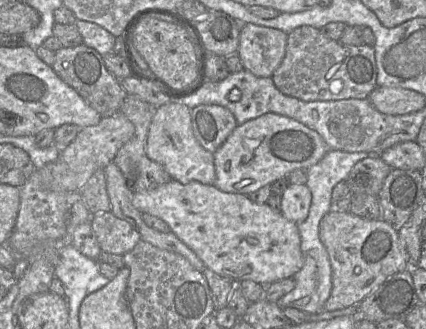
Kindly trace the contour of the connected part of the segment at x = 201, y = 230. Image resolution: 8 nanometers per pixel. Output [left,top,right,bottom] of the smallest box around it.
[133,179,304,286]

